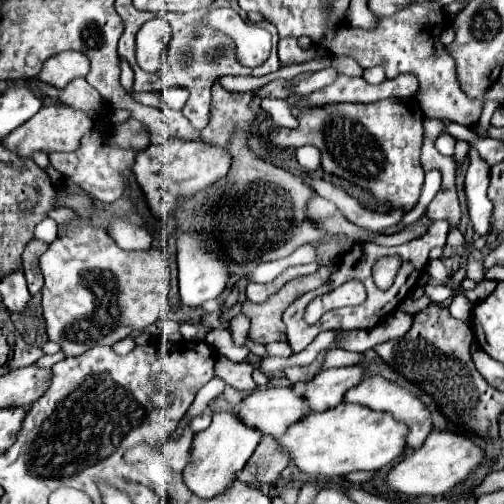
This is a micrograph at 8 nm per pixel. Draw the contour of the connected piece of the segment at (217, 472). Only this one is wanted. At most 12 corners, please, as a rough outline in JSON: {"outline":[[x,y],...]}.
{"outline":[[216,412],[194,436],[186,486],[214,498],[244,468],[262,432]]}

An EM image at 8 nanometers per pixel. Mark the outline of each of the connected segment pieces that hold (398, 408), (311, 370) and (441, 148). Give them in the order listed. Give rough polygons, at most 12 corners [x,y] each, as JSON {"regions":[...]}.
{"regions":[[[368,376],[346,402],[390,412],[418,450],[432,432],[430,410],[384,376]],[[326,350],[308,366],[286,368],[292,384],[310,382],[322,370]],[[450,134],[436,138],[436,150],[442,156],[454,156],[456,138]]]}

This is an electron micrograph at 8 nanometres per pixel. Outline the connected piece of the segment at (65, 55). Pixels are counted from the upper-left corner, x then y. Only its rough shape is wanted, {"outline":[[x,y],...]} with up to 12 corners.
{"outline":[[82,52],[46,60],[38,78],[58,90],[84,78],[90,62]]}

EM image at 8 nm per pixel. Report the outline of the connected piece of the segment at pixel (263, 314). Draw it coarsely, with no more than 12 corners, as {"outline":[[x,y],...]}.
{"outline":[[336,264],[290,280],[262,304],[242,302],[256,344],[284,342],[284,310],[328,282]]}

